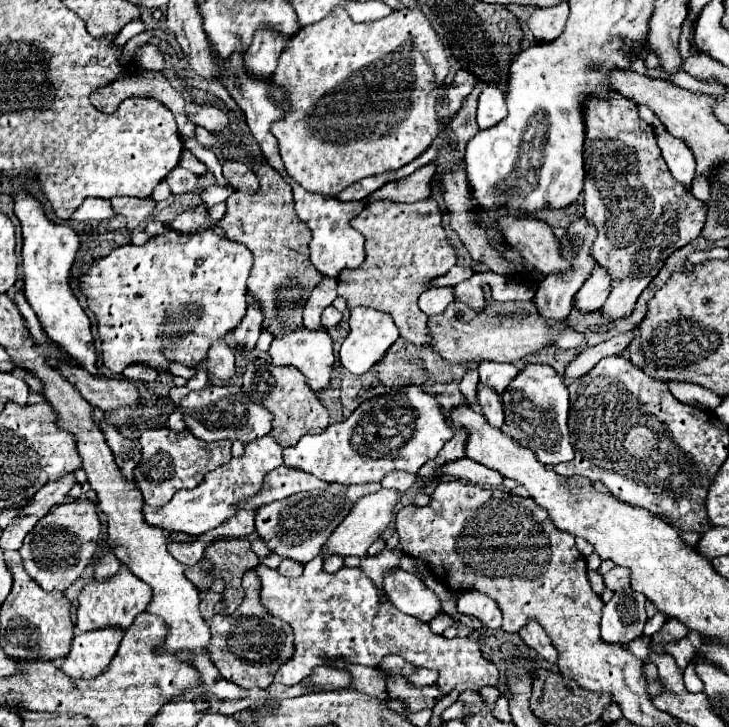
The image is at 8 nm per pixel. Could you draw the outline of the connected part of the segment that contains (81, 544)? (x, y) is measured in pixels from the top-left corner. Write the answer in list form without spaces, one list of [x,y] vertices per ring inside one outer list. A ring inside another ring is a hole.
[[[86,497],[54,505],[54,509],[50,509],[50,513],[42,517],[42,521],[38,521],[38,525],[34,525],[34,529],[26,535],[20,549],[26,573],[46,591],[68,589],[84,573],[84,569],[94,563],[100,529],[100,513],[94,499]]]

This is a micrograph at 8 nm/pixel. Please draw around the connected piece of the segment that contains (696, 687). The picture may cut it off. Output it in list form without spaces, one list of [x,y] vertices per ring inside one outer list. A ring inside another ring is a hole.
[[[694,662],[688,663],[686,669],[683,673],[684,684],[686,685],[687,691],[690,693],[697,693],[703,691],[703,683],[698,678],[695,672],[695,664]]]

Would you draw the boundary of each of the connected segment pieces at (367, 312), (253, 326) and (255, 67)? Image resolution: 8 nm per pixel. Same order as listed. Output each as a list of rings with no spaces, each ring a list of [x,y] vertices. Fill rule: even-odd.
[[[358,306],[350,311],[350,335],[344,339],[340,347],[340,363],[356,375],[366,373],[376,361],[384,357],[388,347],[398,339],[398,329],[394,321],[390,321],[388,313],[382,313],[378,309]]]
[[[250,301],[248,303],[248,311],[246,311],[246,317],[242,319],[242,323],[238,325],[238,329],[234,329],[234,337],[236,337],[236,343],[240,347],[246,347],[246,349],[252,349],[258,341],[258,335],[260,335],[260,329],[262,329],[262,309],[258,309],[258,301]]]
[[[258,29],[244,57],[248,73],[256,77],[272,75],[278,63],[276,59],[278,55],[282,55],[282,49],[286,47],[286,43],[288,43],[288,37],[278,37],[278,33],[270,33],[270,29]]]

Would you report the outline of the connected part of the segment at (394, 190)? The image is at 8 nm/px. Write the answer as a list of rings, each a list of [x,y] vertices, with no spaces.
[[[430,163],[426,167],[420,167],[416,173],[410,177],[404,177],[394,183],[386,183],[382,189],[372,193],[366,201],[374,199],[390,199],[390,201],[404,201],[404,203],[414,203],[428,199],[432,195],[432,179],[436,173],[436,163]]]

